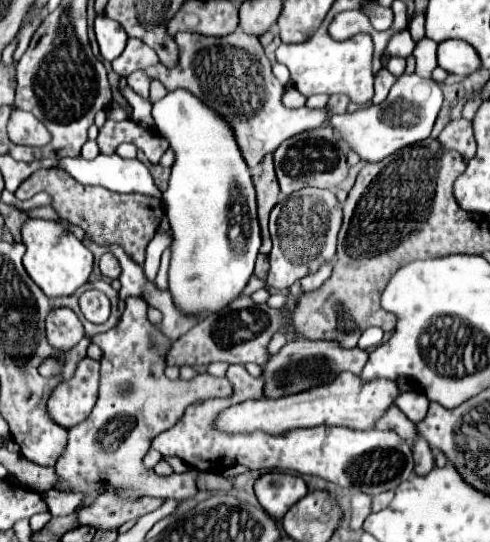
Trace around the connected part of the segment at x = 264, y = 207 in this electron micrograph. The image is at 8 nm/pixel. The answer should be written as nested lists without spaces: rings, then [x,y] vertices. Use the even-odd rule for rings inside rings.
[[[267,155],[261,163],[263,171],[261,177],[255,179],[255,191],[257,191],[257,207],[259,207],[259,225],[261,225],[261,253],[269,255],[271,251],[271,236],[268,228],[269,215],[273,207],[279,201],[279,185],[273,171],[273,157]]]

